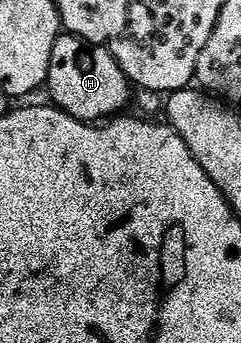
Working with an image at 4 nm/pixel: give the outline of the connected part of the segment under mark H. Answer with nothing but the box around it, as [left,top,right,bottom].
[47,33,131,124]

